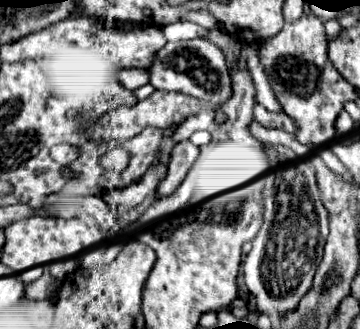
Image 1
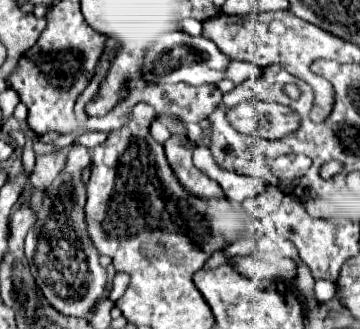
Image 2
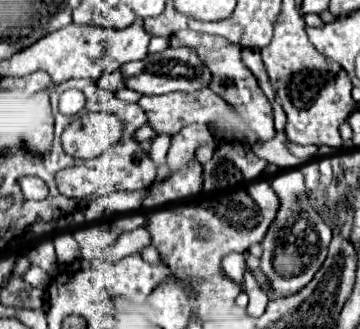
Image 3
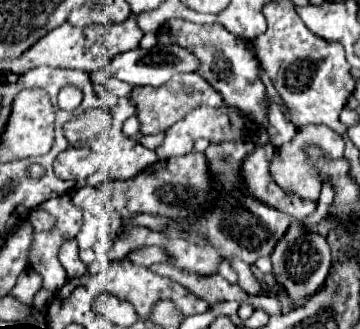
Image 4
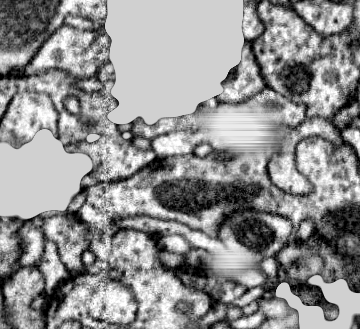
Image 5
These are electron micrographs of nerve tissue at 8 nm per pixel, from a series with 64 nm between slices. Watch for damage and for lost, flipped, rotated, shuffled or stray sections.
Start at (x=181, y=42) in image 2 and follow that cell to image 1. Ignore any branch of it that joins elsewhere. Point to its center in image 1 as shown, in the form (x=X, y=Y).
(x=197, y=68)

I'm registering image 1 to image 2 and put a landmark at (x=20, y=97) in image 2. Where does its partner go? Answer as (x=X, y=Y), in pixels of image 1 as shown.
(x=345, y=111)

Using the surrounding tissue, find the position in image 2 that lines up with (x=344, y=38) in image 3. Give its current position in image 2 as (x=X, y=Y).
(x=19, y=21)

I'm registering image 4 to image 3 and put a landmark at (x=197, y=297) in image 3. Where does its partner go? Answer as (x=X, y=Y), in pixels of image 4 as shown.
(x=199, y=307)

